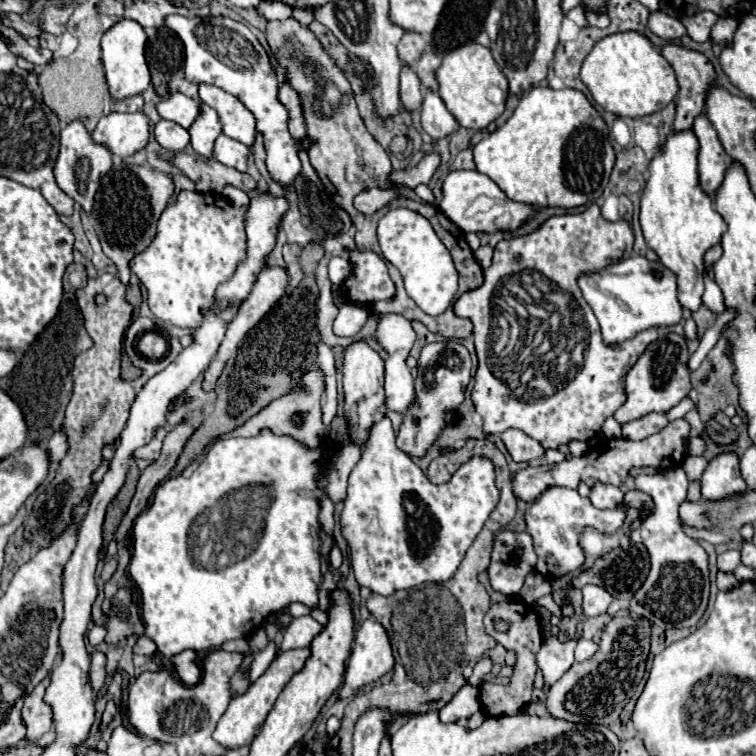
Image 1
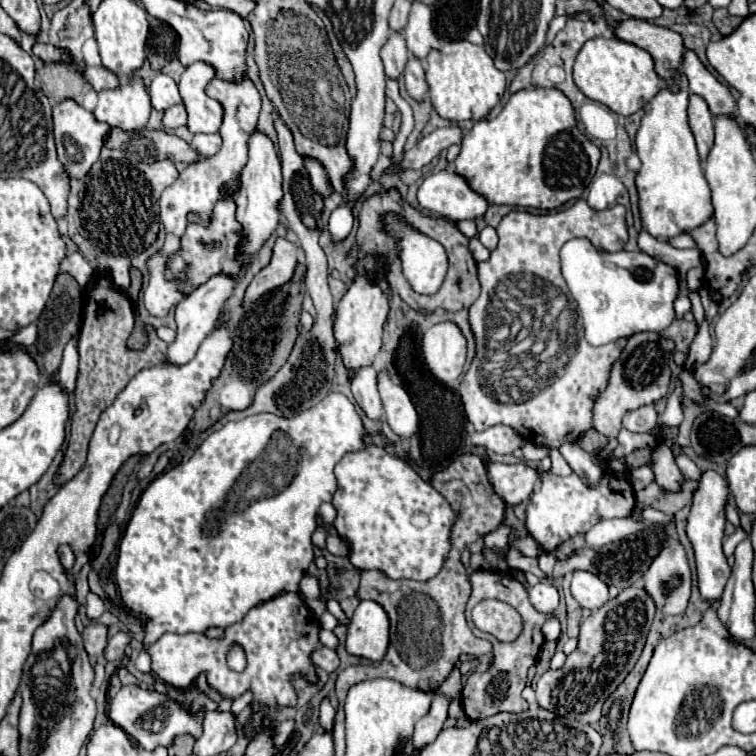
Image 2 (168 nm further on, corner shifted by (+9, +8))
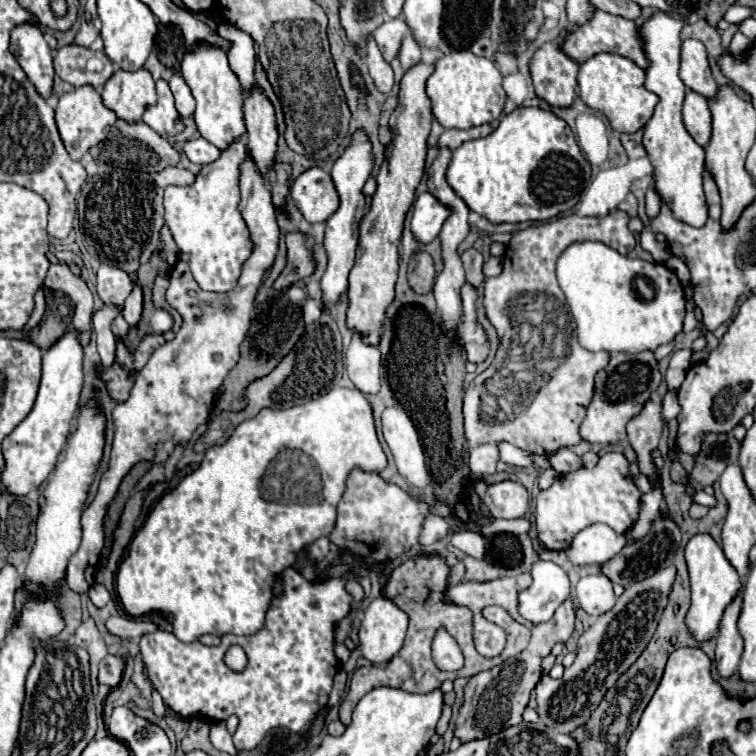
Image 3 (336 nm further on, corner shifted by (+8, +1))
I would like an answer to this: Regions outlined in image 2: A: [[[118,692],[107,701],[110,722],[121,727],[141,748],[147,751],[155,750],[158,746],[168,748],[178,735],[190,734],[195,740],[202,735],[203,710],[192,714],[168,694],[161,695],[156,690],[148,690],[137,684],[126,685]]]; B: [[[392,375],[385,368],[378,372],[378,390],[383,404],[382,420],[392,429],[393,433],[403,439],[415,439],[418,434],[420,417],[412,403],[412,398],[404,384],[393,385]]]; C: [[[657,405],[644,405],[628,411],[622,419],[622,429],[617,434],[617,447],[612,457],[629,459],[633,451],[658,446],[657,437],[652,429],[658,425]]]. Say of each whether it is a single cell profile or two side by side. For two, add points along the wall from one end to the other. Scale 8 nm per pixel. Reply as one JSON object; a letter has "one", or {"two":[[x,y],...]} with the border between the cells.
{"A":"one","B":"one","C":{"two":[[622,428],[624,427],[632,431],[651,432]]}}

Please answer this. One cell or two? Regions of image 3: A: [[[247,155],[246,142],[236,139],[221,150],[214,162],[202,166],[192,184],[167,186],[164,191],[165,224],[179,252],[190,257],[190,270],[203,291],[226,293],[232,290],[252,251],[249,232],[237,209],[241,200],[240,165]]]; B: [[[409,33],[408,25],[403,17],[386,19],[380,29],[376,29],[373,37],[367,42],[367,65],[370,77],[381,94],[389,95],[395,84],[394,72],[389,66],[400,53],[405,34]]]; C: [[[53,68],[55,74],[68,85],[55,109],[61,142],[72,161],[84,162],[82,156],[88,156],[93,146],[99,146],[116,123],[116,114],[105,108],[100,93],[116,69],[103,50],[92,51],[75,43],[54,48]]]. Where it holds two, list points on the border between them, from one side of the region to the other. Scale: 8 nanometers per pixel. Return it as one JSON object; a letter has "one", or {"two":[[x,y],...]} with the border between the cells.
{"A":"one","B":{"two":[[373,36],[381,56],[388,64]]},"C":{"two":[[68,87],[89,85],[99,92]]}}

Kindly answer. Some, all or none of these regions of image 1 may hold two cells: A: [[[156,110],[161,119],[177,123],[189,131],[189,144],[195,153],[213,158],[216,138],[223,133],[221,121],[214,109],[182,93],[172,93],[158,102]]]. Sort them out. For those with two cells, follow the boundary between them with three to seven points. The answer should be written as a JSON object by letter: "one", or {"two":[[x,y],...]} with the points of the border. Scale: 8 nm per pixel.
{"A":{"two":[[200,103],[200,113],[187,130]]}}

